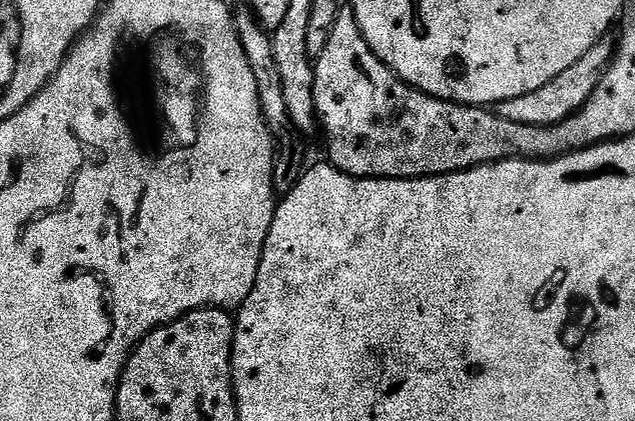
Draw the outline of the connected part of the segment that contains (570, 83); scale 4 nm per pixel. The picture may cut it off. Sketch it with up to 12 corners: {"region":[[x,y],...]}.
{"region":[[601,41],[554,81],[499,104],[506,121],[551,127],[584,108],[613,44]]}

